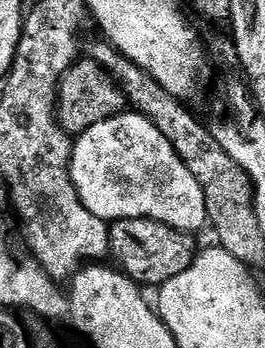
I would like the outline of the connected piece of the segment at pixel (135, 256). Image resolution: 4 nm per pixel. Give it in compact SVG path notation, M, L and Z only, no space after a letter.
M116 220L109 228L110 255L122 272L140 286L158 286L177 278L193 266L197 255L196 237L156 220Z

